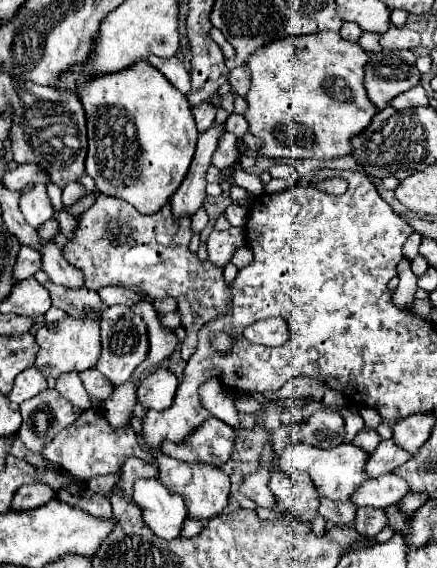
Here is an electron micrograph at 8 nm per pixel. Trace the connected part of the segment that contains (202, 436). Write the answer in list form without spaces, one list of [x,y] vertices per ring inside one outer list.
[[[209,418],[179,444],[163,440],[161,450],[163,454],[183,462],[205,462],[211,466],[223,466],[233,452],[233,444],[235,430],[231,426],[223,426],[223,422],[215,422],[215,418]]]

